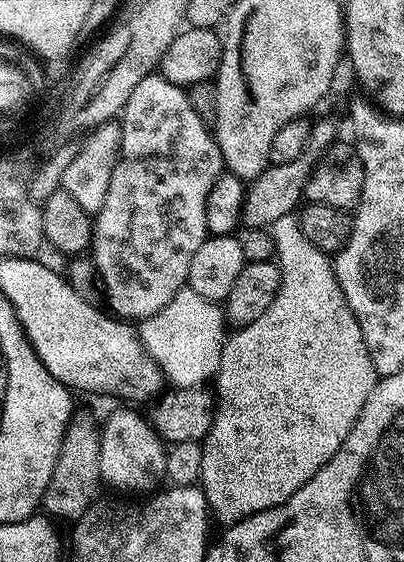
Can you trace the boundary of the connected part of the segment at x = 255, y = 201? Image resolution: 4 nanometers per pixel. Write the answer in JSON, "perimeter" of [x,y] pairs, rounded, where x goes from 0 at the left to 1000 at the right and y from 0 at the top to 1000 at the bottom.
{"perimeter":[[[782,214],[772,224],[772,237],[757,253],[757,267],[728,281],[728,288],[696,292],[666,290],[646,313],[634,315],[611,329],[604,345],[604,372],[599,375],[599,399],[606,407],[671,407],[688,388],[725,383],[745,368],[755,354],[752,333],[767,317],[772,301],[792,290],[804,270],[834,254],[832,221],[822,214]]]}

